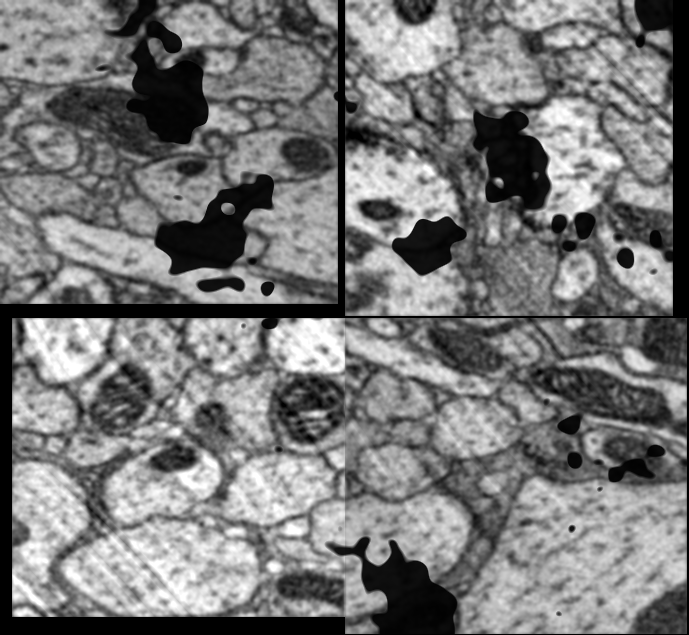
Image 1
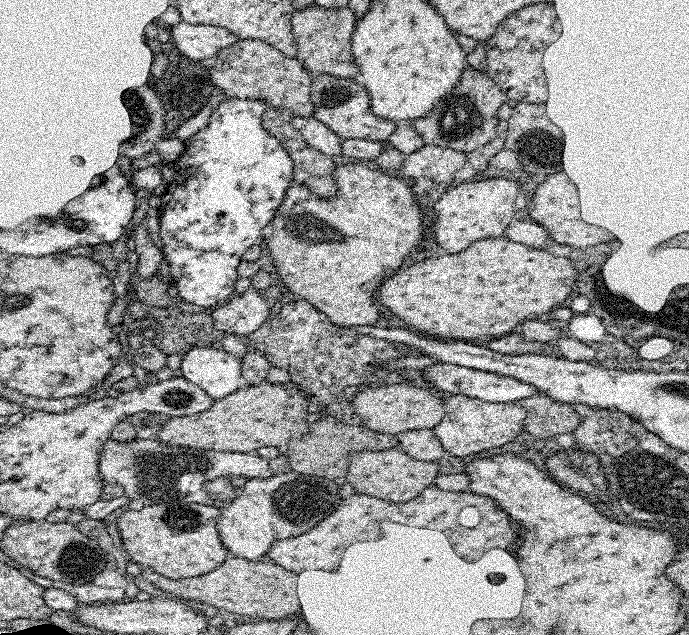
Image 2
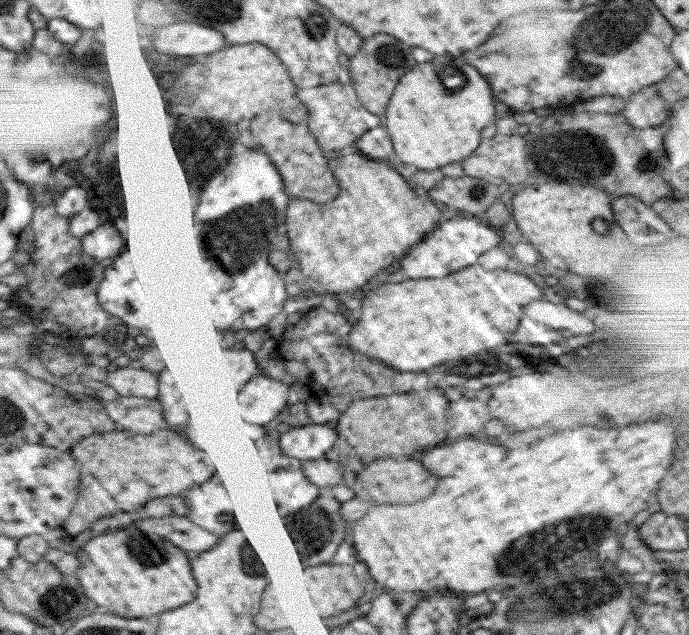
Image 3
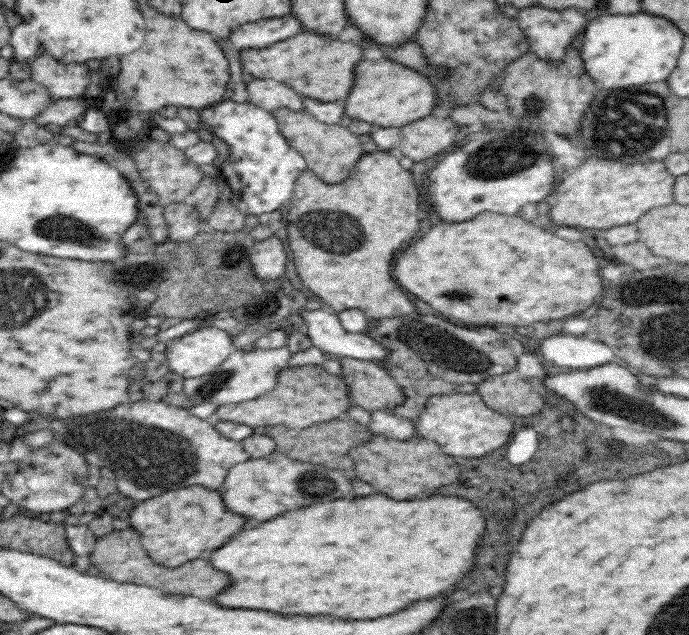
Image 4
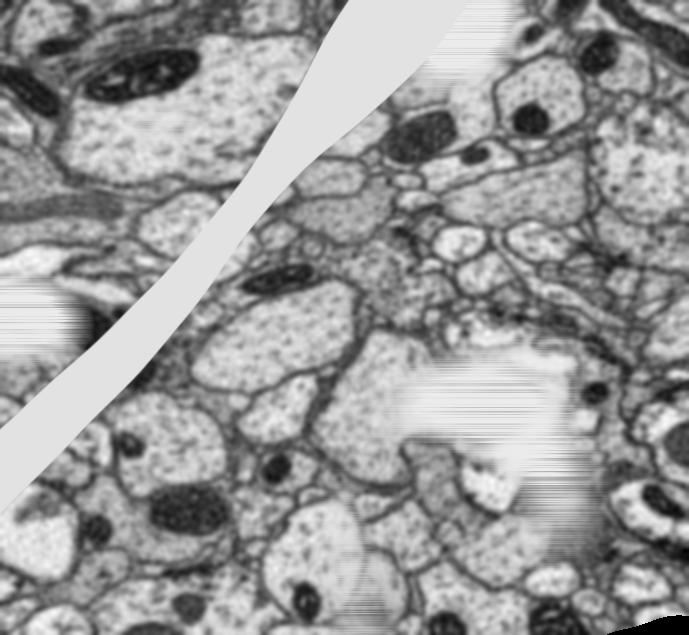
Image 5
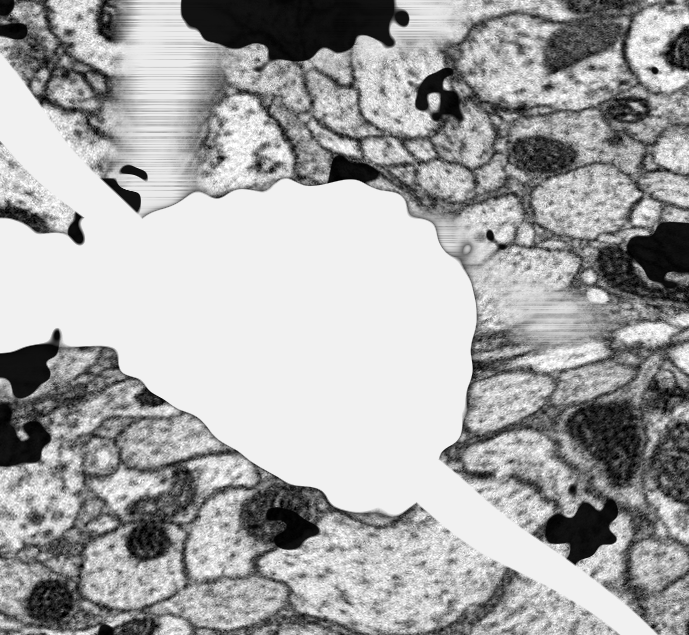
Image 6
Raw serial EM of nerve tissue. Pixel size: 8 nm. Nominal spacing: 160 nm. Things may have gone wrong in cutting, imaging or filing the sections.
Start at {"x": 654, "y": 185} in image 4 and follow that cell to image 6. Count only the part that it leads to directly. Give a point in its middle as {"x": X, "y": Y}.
{"x": 592, "y": 202}

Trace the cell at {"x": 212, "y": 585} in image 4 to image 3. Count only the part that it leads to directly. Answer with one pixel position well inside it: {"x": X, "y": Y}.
{"x": 323, "y": 591}

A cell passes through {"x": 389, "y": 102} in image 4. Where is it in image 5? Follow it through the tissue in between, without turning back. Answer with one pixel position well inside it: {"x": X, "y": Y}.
{"x": 408, "y": 533}

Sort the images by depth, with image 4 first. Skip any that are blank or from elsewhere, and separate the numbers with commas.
4, 1, 2, 6, 5, 3

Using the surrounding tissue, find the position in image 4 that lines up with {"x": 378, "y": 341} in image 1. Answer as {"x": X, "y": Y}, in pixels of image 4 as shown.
{"x": 357, "y": 339}

